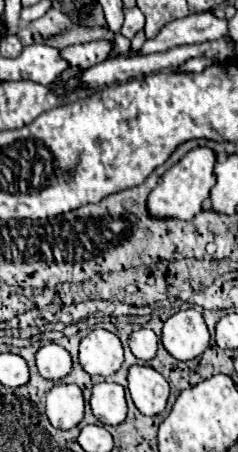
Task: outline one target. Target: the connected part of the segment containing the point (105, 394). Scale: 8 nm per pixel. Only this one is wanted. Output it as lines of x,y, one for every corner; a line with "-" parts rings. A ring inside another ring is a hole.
98,383
92,389
90,407
94,417
104,425
120,425
126,419
128,405
124,399
124,387
118,383

